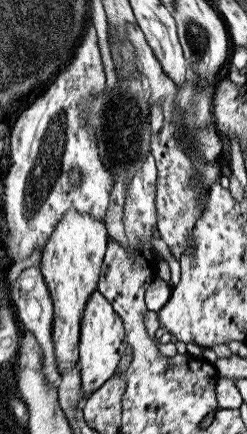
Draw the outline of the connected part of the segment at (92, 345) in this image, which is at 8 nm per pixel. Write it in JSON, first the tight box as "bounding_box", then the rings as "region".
{"bounding_box":[78,292,126,396],"region":[[[94,292],[92,298],[86,302],[86,312],[82,314],[82,340],[80,340],[80,356],[78,356],[78,368],[82,374],[82,388],[90,396],[96,392],[106,380],[110,380],[118,368],[120,356],[126,350],[126,328],[122,322],[122,316],[114,310],[112,302],[102,292]]]}

